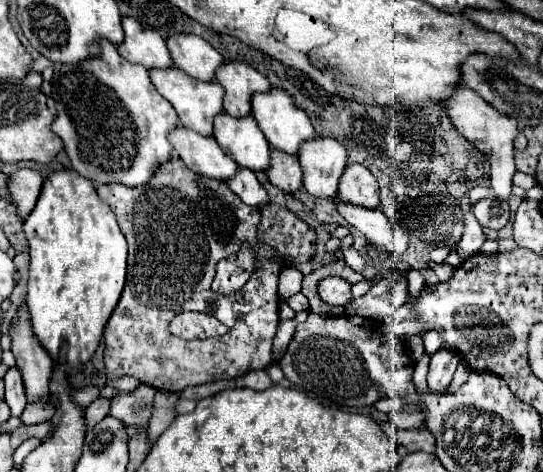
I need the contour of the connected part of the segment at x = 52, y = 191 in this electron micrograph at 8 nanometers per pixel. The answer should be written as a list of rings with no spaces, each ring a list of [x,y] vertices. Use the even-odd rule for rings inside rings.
[[[73,169],[69,171],[55,171],[47,177],[47,183],[43,183],[43,195],[39,195],[39,203],[35,205],[35,211],[31,211],[31,215],[25,219],[25,237],[27,237],[27,243],[29,243],[29,249],[31,249],[31,267],[29,267],[29,291],[27,291],[27,311],[29,311],[29,319],[31,319],[31,329],[37,337],[37,341],[41,343],[41,347],[51,355],[51,359],[57,363],[59,361],[59,351],[61,351],[61,343],[67,343],[67,365],[69,369],[77,371],[81,365],[85,365],[95,349],[99,347],[99,341],[101,341],[101,335],[103,335],[103,327],[105,323],[109,321],[119,297],[121,297],[121,291],[125,287],[125,273],[127,273],[127,243],[125,243],[125,237],[115,221],[115,215],[113,211],[99,199],[95,187],[91,181],[87,179],[81,179],[81,175],[75,175]]]

